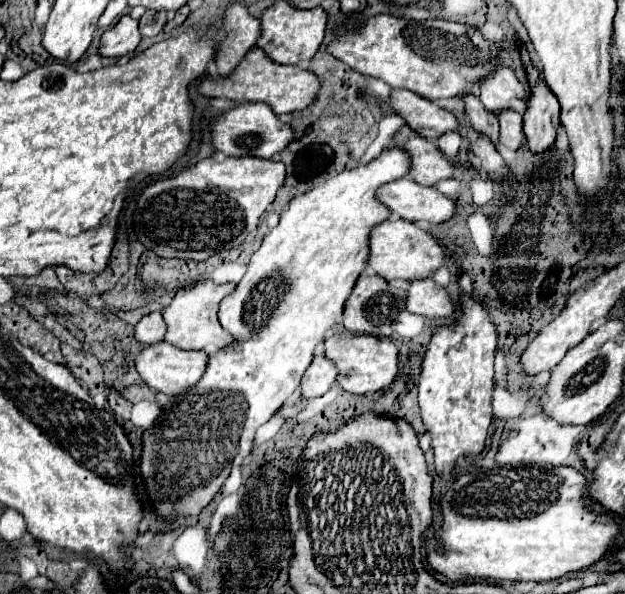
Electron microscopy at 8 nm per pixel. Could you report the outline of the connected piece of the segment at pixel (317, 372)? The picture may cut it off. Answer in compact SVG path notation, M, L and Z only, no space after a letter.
M316 355L302 377L302 395L308 399L324 395L336 383L336 375L334 363L324 355Z

